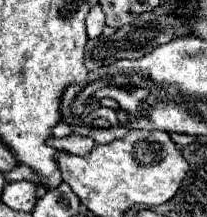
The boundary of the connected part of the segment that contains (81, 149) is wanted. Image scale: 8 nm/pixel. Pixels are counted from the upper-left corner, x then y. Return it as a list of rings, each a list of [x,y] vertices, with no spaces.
[[[69,135],[69,137],[63,137],[63,139],[49,139],[47,145],[55,147],[57,151],[65,151],[65,153],[73,153],[73,155],[87,155],[95,143],[83,135]]]

